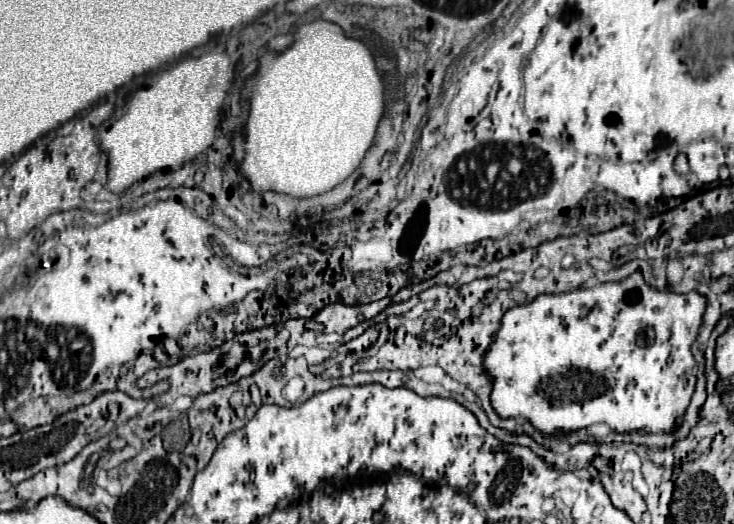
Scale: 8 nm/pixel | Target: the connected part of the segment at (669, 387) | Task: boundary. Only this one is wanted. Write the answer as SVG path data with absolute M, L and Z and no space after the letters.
M635 270L631 276L627 276L619 282L603 282L603 284L597 284L593 288L581 286L581 288L575 288L575 290L569 290L563 294L541 294L533 302L509 308L501 318L501 326L495 332L493 342L487 346L487 350L483 354L483 372L493 382L491 396L489 396L491 406L501 418L525 416L527 422L535 430L539 430L543 436L557 436L557 432L571 434L571 432L577 432L581 428L589 428L589 426L599 424L599 422L605 422L611 430L615 430L619 434L629 434L629 432L639 432L639 430L643 430L645 434L675 432L683 422L685 410L691 404L691 396L693 396L695 384L697 384L697 362L695 362L695 356L691 352L691 346L699 336L699 328L701 328L705 310L707 310L707 298L703 294L699 294L697 290L691 290L685 294L657 290L643 280L641 270Z

